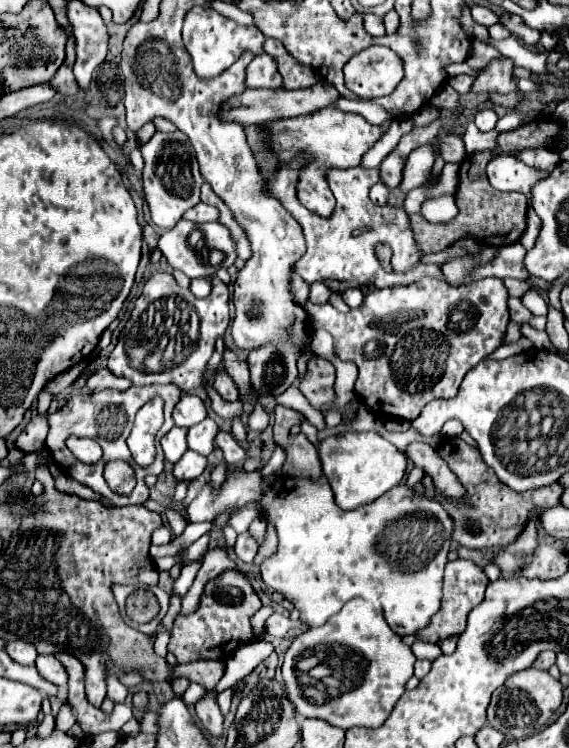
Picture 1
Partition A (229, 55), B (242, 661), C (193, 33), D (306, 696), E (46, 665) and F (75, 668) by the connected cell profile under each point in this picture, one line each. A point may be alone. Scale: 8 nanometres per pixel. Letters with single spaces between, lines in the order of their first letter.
A C
B
D
E
F

